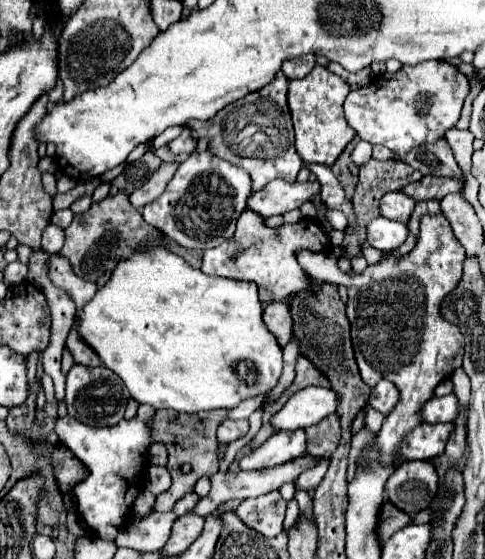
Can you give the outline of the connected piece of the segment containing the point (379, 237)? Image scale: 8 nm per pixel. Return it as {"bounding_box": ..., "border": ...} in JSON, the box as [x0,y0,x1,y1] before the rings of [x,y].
{"bounding_box":[367,218,409,252],"border":[[[375,218],[371,224],[367,224],[367,242],[381,252],[397,250],[405,242],[407,234],[409,230],[405,224],[391,222],[387,218]]]}

